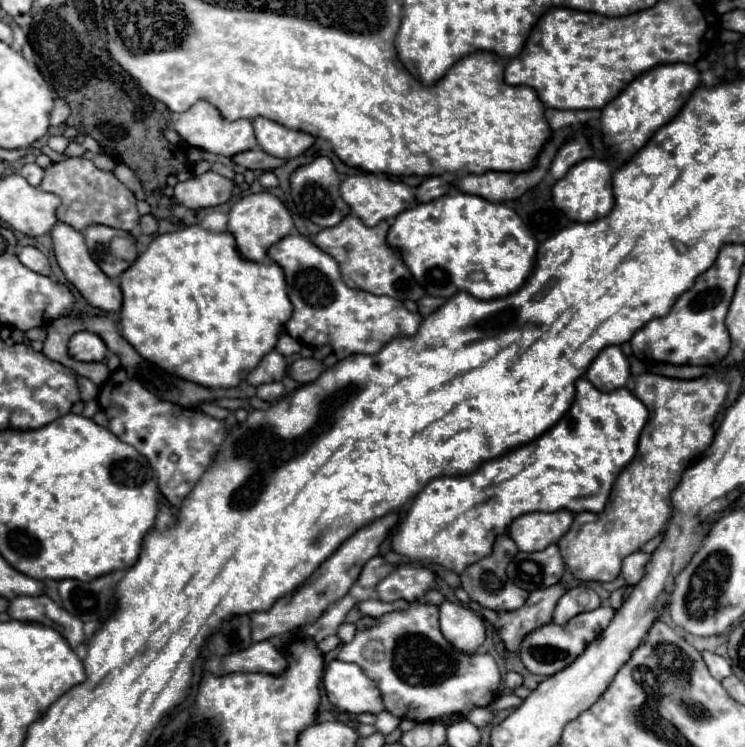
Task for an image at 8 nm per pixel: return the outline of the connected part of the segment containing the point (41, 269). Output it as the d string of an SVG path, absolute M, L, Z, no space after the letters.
M22 246L20 250L18 250L18 258L20 258L20 262L26 266L26 268L30 268L30 270L34 270L34 272L38 272L38 274L50 274L50 264L48 264L48 258L38 250L38 248L34 248L34 246Z

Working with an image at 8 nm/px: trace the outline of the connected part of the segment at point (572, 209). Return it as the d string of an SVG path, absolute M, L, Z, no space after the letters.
M586 158L574 164L570 172L554 184L552 200L574 222L590 222L598 220L598 216L606 216L606 212L610 212L610 208L614 206L610 166L598 158Z

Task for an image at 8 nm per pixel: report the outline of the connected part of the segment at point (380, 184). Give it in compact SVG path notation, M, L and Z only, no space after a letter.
M356 174L356 176L348 176L342 184L340 184L340 194L344 198L344 202L352 208L352 212L366 224L366 226L376 226L382 220L390 220L394 218L398 212L410 208L416 200L414 196L415 189L402 184L402 182L394 182L388 178L376 178L374 174Z

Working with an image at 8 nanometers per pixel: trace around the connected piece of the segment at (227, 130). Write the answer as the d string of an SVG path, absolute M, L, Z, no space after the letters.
M198 102L194 104L190 110L182 112L182 114L174 114L172 116L172 128L190 144L190 146L196 146L196 148L202 148L206 152L212 152L212 154L220 154L220 156L236 156L240 152L246 152L246 150L254 150L258 148L258 142L256 142L256 136L254 136L254 128L252 128L252 122L250 120L236 120L236 122L228 122L220 116L220 112L206 104L206 102Z

